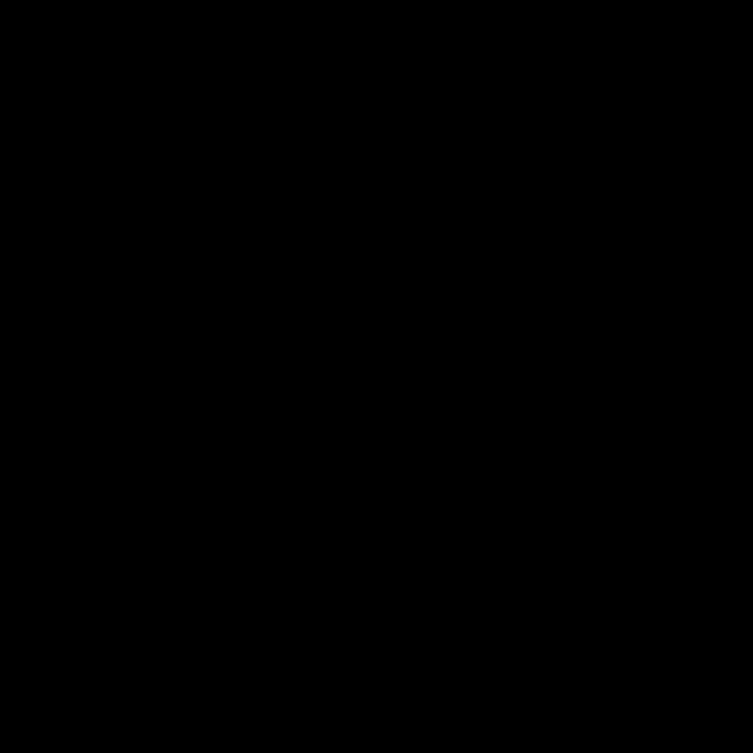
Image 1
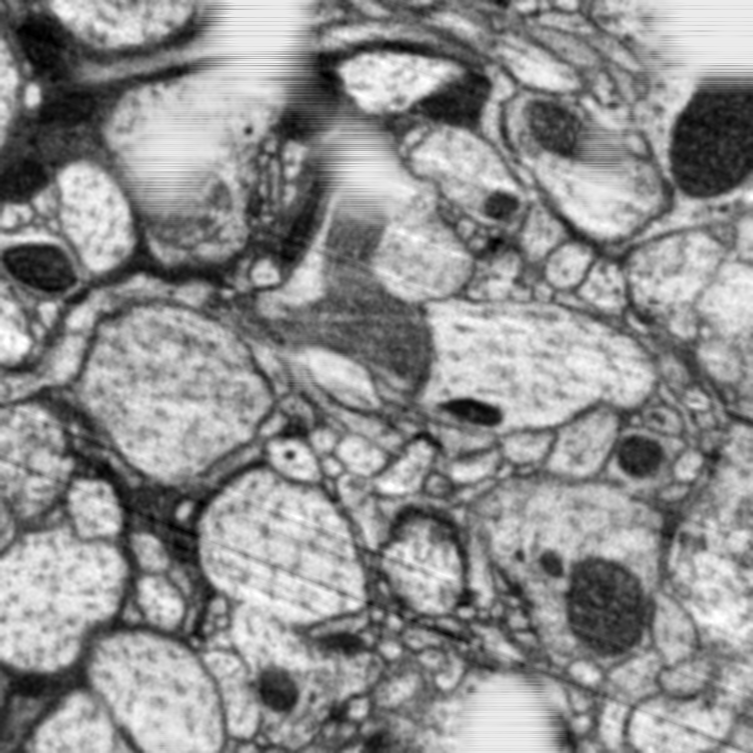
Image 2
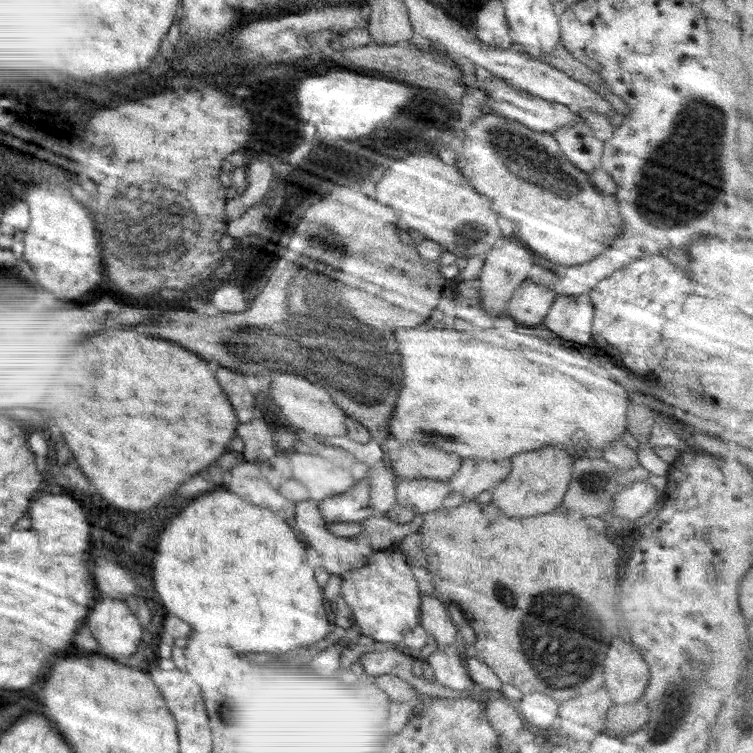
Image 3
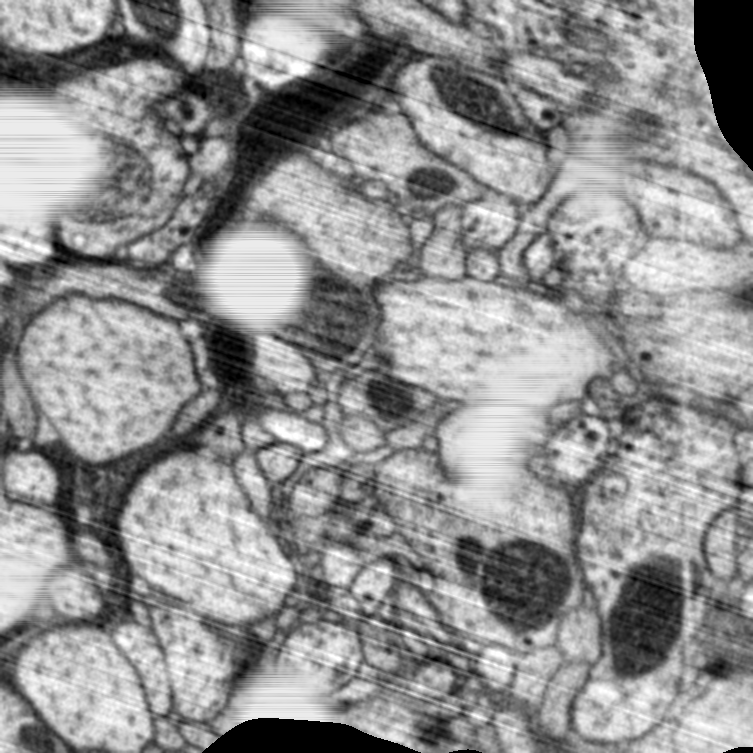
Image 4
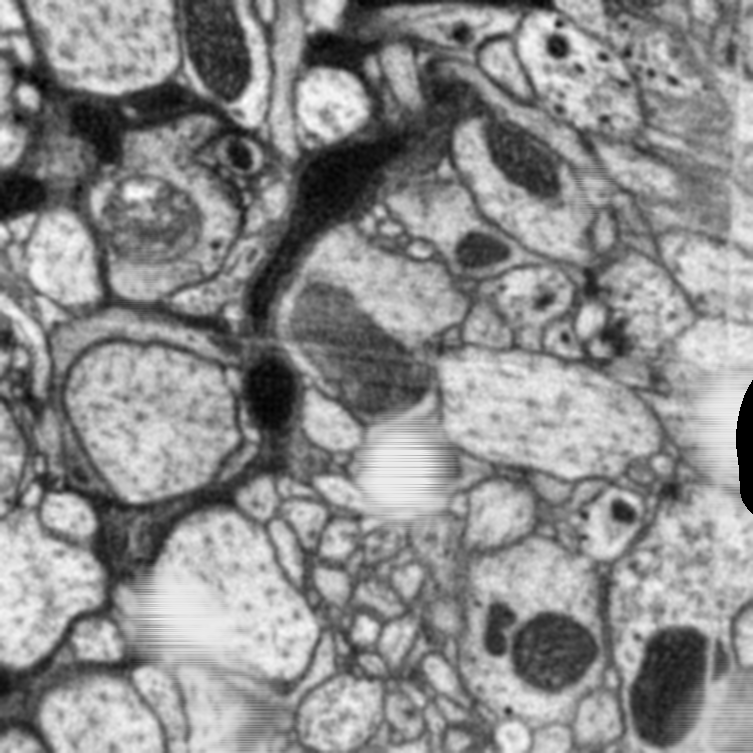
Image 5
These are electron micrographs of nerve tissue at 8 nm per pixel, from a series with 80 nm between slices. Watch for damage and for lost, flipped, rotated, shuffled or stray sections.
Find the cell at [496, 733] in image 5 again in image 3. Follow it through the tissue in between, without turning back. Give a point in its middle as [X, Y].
[540, 712]

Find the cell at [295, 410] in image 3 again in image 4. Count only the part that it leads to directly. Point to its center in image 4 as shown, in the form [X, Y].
[287, 371]

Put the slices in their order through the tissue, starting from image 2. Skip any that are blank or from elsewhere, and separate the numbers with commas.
2, 3, 4, 5

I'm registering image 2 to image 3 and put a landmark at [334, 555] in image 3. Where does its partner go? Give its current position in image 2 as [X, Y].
[379, 531]

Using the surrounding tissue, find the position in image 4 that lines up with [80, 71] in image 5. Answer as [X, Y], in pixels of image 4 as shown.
[19, 35]

